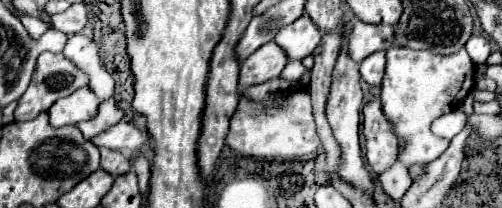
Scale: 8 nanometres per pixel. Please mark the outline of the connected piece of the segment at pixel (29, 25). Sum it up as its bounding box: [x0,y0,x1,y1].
[20,16,50,38]

